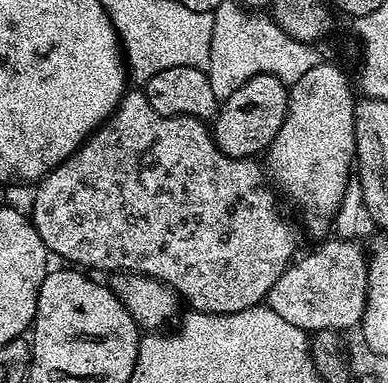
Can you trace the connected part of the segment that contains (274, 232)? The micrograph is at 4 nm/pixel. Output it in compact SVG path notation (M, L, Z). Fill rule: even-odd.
M141 89L126 90L125 96L121 98L112 115L85 140L78 151L71 153L71 157L67 157L67 161L60 163L54 171L48 171L45 178L36 184L35 190L37 192L33 195L31 218L39 237L43 237L43 245L56 258L58 255L59 258L69 262L66 264L76 265L93 273L111 271L110 273L132 273L157 279L176 292L184 302L186 299L192 310L202 311L208 315L230 315L264 304L271 285L279 281L285 268L298 254L297 227L281 212L281 207L277 204L278 192L267 182L264 166L256 158L227 157L227 153L223 153L217 147L213 132L207 126L206 120L196 119L190 115L155 113L155 109L151 109L147 101L144 90Z

